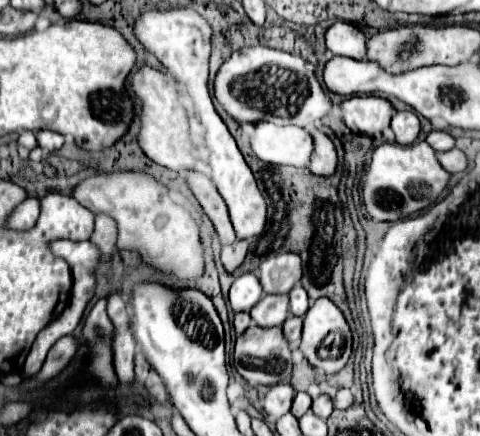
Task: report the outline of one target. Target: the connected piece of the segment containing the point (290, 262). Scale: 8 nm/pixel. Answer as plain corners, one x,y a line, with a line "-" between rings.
270,252
260,264
260,284
266,294
288,294
302,276
302,260
294,252

